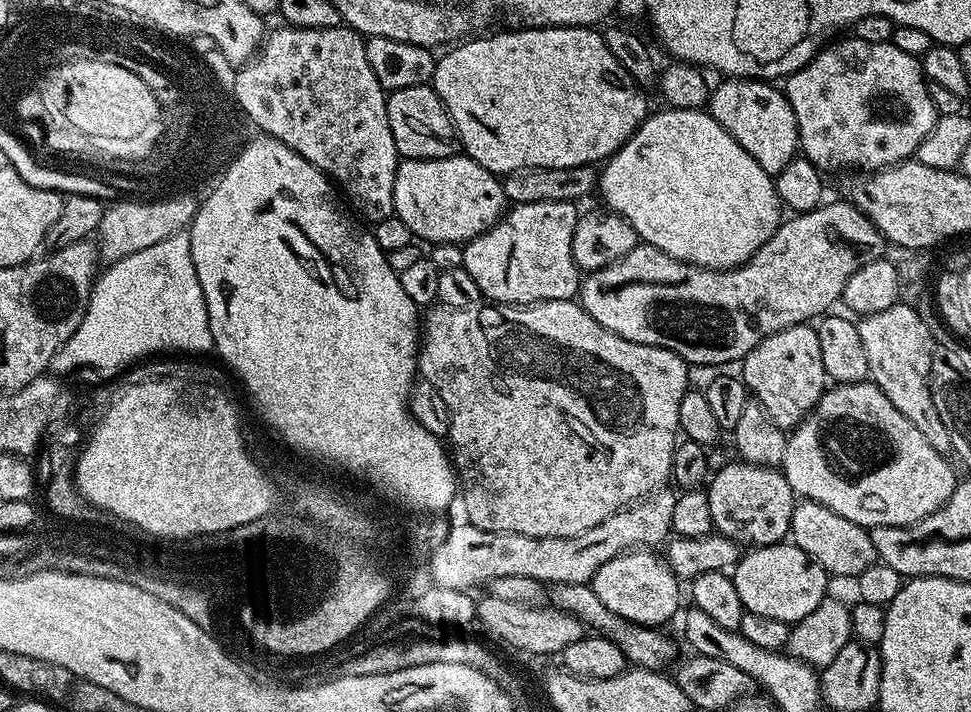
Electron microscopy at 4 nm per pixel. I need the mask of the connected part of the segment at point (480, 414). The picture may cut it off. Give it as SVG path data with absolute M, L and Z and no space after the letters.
M570 299L570 300L543 300L543 301L542 301L542 302L538 302L538 303L537 303L537 304L493 304L493 303L491 303L491 302L481 302L481 303L479 303L479 304L477 304L477 305L476 305L476 307L475 307L475 308L451 308L451 307L450 307L450 306L446 306L446 305L445 305L445 304L440 304L440 305L439 305L439 306L432 306L432 307L429 307L429 308L428 308L428 309L427 309L427 312L426 312L426 315L425 315L425 316L424 316L424 317L423 317L423 320L422 320L422 339L421 339L421 340L420 340L420 341L419 341L419 344L418 344L418 372L419 372L419 375L420 375L420 376L421 376L421 377L423 377L423 379L426 379L426 380L428 380L428 381L430 381L430 383L433 383L433 384L434 384L434 388L435 388L435 390L438 390L438 392L439 392L439 394L440 394L440 395L441 395L441 396L442 396L442 399L443 399L443 401L444 401L444 402L446 402L446 409L448 409L448 411L449 411L449 432L448 432L448 434L447 434L447 435L446 435L446 436L447 436L447 439L448 439L448 440L449 440L449 441L450 441L450 456L451 456L451 459L452 459L452 460L453 460L453 461L454 461L454 471L455 471L455 473L456 473L456 475L457 475L457 477L458 477L458 488L459 488L459 491L460 491L460 492L461 492L461 493L462 493L462 500L463 500L463 496L464 496L464 512L465 512L465 514L466 514L466 515L468 515L468 516L465 516L465 517L466 517L466 520L467 520L467 523L469 523L469 524L473 524L473 525L474 525L474 526L478 526L478 527L479 527L479 528L481 528L481 529L482 529L482 530L490 530L490 531L491 531L491 532L509 532L509 533L510 533L510 534L526 534L526 535L527 535L527 536L529 536L529 537L530 537L530 538L570 538L570 537L571 537L571 536L577 536L577 535L578 535L578 534L582 534L582 533L583 533L583 532L585 532L585 531L586 531L586 530L590 530L590 526L598 526L598 522L606 522L606 518L610 518L610 517L611 517L611 516L613 516L613 514L614 514L614 513L616 513L616 512L619 512L619 511L620 511L620 509L621 509L621 508L626 508L626 507L628 507L628 505L630 505L630 504L635 504L635 503L636 503L636 501L637 501L637 500L639 500L639 499L641 499L641 498L643 498L643 497L645 497L645 496L647 496L647 495L649 495L649 494L651 494L651 493L653 493L653 492L655 492L655 491L656 491L656 489L657 489L657 488L659 488L659 487L661 487L661 486L664 486L664 485L667 485L667 484L668 484L668 483L669 483L669 480L670 480L670 477L671 477L671 474L672 474L672 459L673 459L673 458L674 458L674 454L675 454L675 453L676 453L676 445L677 445L677 443L678 443L678 433L679 433L679 432L680 432L680 423L679 423L679 422L678 422L678 406L682 406L682 398L683 398L683 397L684 397L684 393L685 393L685 392L687 392L687 391L689 391L689 388L690 388L690 384L688 384L688 372L690 372L690 365L688 365L688 364L687 364L687 362L686 362L686 361L684 361L684 360L683 360L683 359L682 359L682 357L680 357L680 356L679 356L679 355L678 355L678 353L676 353L676 352L671 352L671 351L670 351L670 350L666 350L666 349L665 349L665 348L659 348L659 347L658 347L658 346L650 346L650 345L649 345L649 344L639 344L639 343L638 343L638 342L630 342L630 341L629 341L629 340L627 340L627 339L626 339L626 338L622 338L622 337L621 337L621 336L619 336L619 335L618 335L618 334L614 334L614 333L613 333L613 332L611 332L611 331L610 331L610 330L606 330L606 326L602 326L602 325L601 325L601 324L599 324L599 323L598 323L598 322L594 322L594 318L590 318L590 314L586 314L586 310L585 310L585 309L584 309L584 307L582 307L582 305L580 305L580 303L579 303L579 302L577 302L577 301L576 301L576 300L575 300L575 299Z

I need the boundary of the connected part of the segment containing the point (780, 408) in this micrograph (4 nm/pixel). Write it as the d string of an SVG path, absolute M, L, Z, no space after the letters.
M811 323L795 324L786 330L778 330L770 334L754 350L744 355L742 361L742 379L754 397L755 403L761 404L774 426L791 430L797 428L804 421L804 417L812 411L812 407L820 401L829 383L826 366L822 366L822 349L818 346L818 334Z

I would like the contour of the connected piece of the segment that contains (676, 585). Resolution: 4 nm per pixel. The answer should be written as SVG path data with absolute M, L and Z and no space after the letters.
M652 550L623 552L610 562L598 566L598 574L590 581L594 594L614 614L626 618L632 624L642 624L645 628L659 629L680 608L681 581L670 570L663 559L655 556Z

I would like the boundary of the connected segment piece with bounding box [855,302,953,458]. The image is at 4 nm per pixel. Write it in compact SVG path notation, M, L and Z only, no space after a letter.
M898 302L890 306L890 310L878 310L878 314L859 317L855 325L866 350L868 380L877 384L899 412L914 422L914 427L926 442L930 442L930 446L934 446L934 450L948 458L953 455L948 421L938 414L938 406L934 406L930 383L934 351L932 332L920 317L920 310L911 304Z

